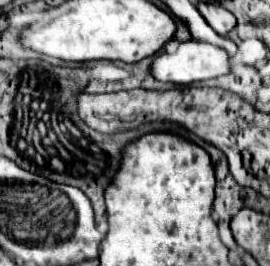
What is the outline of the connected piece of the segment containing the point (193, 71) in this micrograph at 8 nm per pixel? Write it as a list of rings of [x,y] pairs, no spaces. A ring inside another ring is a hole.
[[[187,40],[179,42],[175,52],[157,52],[149,70],[159,82],[187,86],[227,74],[229,58],[225,50],[213,44]]]

